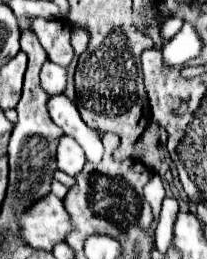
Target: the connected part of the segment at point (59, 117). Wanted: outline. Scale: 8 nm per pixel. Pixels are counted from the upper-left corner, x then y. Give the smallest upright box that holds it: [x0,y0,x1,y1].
[48,93,98,149]

